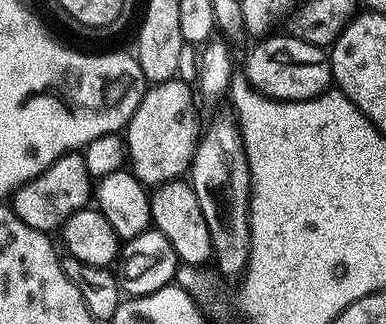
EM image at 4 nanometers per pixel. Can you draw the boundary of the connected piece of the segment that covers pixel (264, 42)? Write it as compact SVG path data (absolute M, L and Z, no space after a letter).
M270 35L258 40L245 61L243 75L253 88L276 101L309 101L330 88L333 68L329 66L326 50L320 45L307 43L301 37Z

